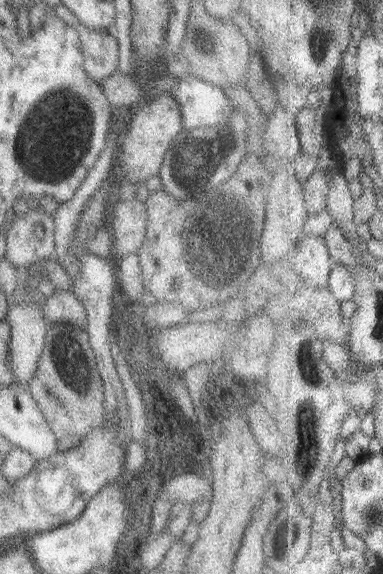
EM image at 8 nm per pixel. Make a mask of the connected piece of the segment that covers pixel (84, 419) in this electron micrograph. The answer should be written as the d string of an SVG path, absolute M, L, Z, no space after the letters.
M54 322L46 327L36 370L25 388L53 433L56 452L78 445L88 432L98 430L104 422L102 383L87 343L87 333L76 326Z

